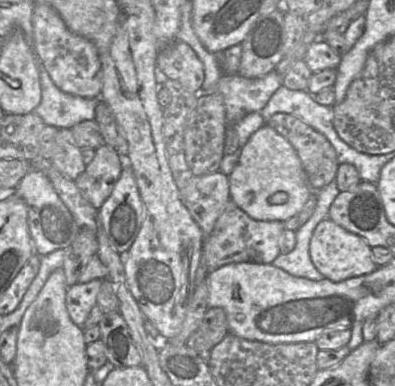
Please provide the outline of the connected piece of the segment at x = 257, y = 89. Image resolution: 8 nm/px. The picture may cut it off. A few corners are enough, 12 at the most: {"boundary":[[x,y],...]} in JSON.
{"boundary":[[275,70],[258,78],[223,73],[216,85],[227,126],[260,112],[281,85]]}

